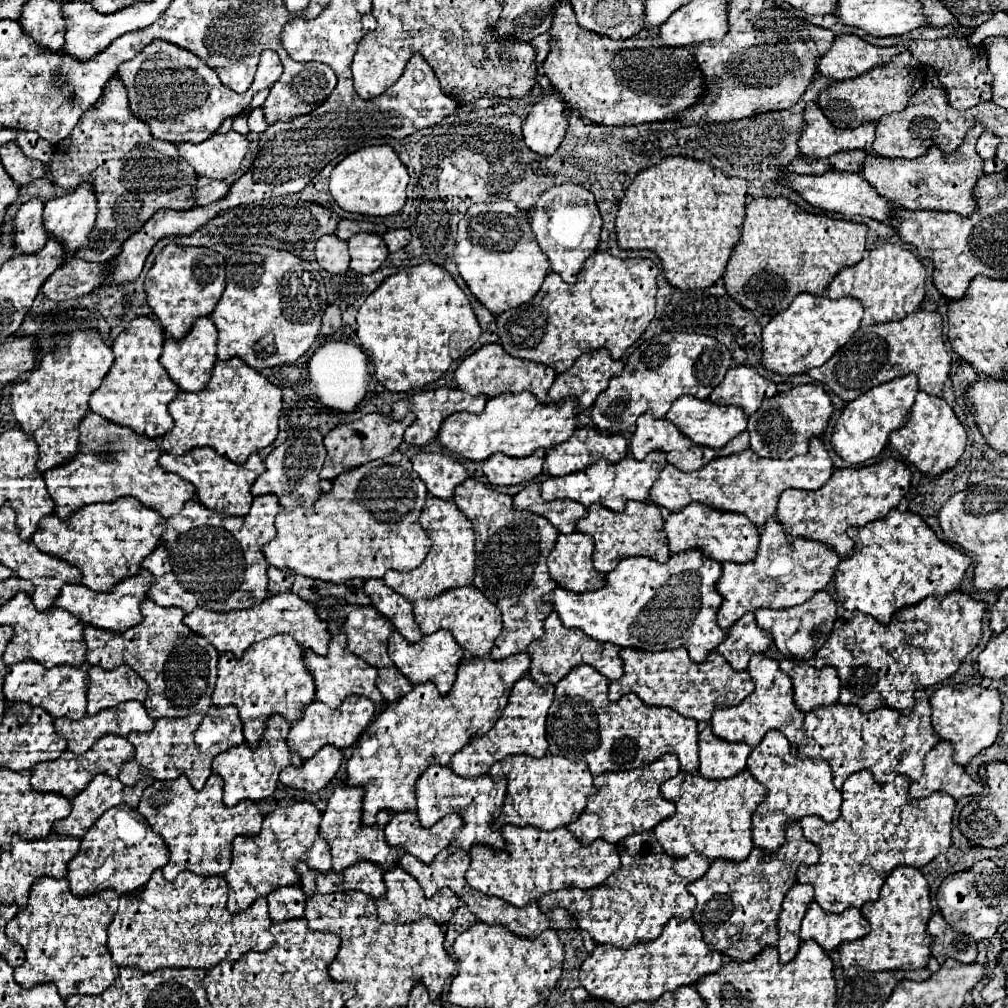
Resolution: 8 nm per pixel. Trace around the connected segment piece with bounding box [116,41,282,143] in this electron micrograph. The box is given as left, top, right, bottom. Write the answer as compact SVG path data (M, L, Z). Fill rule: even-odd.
M152 41L134 59L122 63L116 73L128 89L132 113L150 127L156 139L170 143L202 143L212 137L228 117L236 117L236 113L244 111L254 93L272 87L282 75L282 63L276 51L262 51L250 89L246 93L234 93L226 89L216 71L200 57L192 55L192 51L168 41Z

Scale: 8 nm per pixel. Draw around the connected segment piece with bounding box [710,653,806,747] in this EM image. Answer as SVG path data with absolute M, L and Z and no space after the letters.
M756 653L750 659L748 671L756 683L756 689L740 703L734 705L730 709L718 709L714 711L710 723L712 723L712 731L716 737L726 739L726 741L744 741L750 747L756 747L764 733L770 729L778 729L782 731L790 743L794 745L804 745L806 743L806 735L804 735L804 713L800 713L800 709L794 703L794 693L792 693L792 679L780 671L778 661L764 655L764 653Z

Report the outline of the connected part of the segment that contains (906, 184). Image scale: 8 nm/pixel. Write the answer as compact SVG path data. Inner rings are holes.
M974 125L960 147L954 153L944 155L940 149L932 147L926 155L916 159L890 159L872 155L864 161L864 179L876 187L880 195L890 199L892 203L916 211L916 209L930 209L930 211L954 211L962 217L968 217L976 211L976 195L974 187L976 181L984 175L982 167L984 161L976 153L978 135L984 131L982 125Z

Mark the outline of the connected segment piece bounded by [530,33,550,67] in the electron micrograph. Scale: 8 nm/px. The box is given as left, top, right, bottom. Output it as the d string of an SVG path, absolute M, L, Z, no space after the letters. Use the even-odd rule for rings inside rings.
M544 33L544 35L530 41L530 45L536 49L536 67L540 67L544 63L546 55L548 55L548 41L550 41L548 33Z

